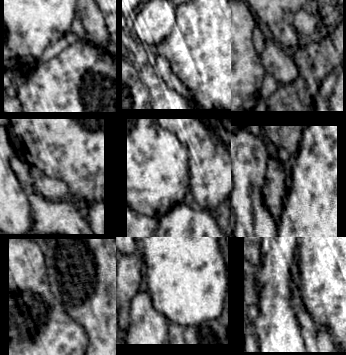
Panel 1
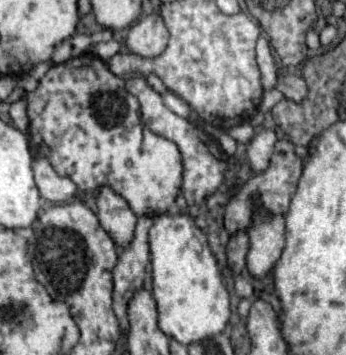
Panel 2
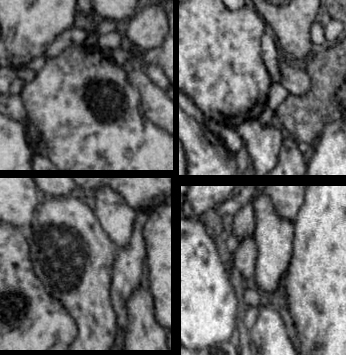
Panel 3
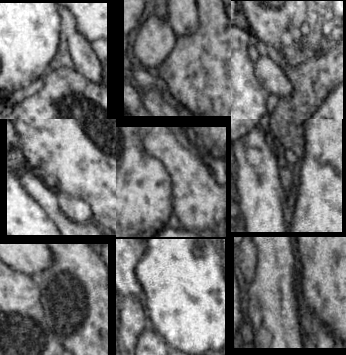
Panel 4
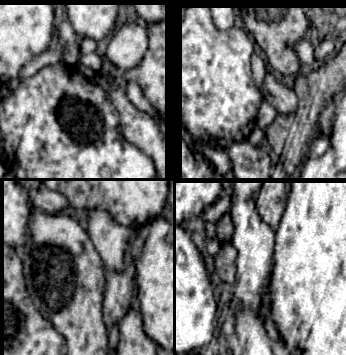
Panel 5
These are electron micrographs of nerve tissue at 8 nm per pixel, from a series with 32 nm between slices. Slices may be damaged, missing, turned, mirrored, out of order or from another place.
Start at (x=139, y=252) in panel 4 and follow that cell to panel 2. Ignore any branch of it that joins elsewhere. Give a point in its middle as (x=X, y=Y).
(x=115, y=214)

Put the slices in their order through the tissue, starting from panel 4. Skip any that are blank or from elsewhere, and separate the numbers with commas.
4, 1, 5, 3, 2

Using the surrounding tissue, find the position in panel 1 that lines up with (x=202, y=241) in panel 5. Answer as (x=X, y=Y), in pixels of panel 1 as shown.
(x=226, y=226)

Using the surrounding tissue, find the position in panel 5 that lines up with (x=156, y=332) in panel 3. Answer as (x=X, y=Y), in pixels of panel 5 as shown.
(x=146, y=350)

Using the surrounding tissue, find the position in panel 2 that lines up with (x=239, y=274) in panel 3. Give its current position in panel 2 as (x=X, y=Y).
(x=232, y=266)

